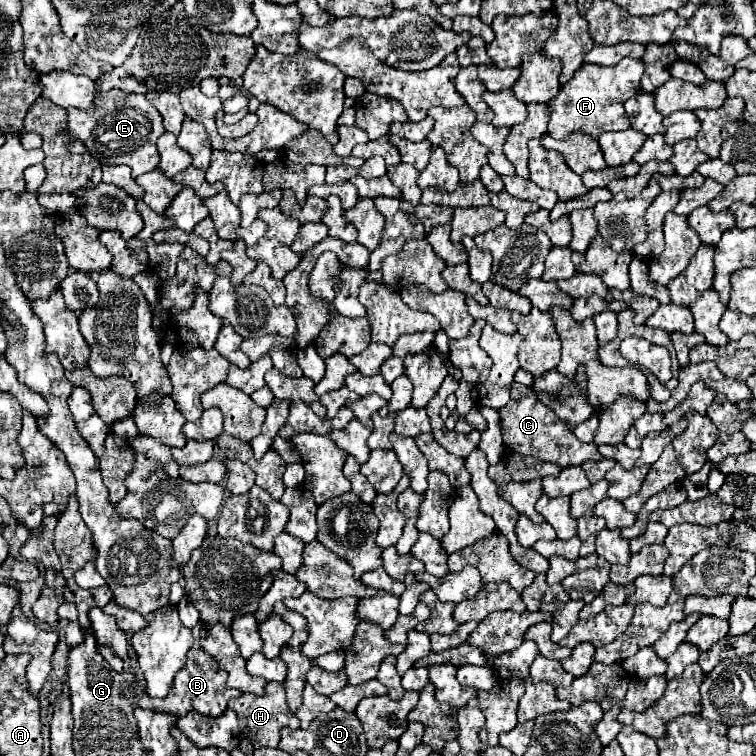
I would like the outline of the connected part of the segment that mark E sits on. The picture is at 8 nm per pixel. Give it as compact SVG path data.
M121 90L99 92L89 110L67 110L69 132L85 142L87 150L101 164L125 164L131 168L133 178L151 172L159 166L157 138L165 132L161 114L143 94L125 94Z

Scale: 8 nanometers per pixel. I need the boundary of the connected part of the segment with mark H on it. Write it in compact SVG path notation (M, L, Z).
M269 682L265 686L265 694L263 696L243 694L243 696L231 700L229 708L237 712L239 728L249 738L249 742L253 744L253 748L265 748L265 746L267 748L275 748L279 744L279 730L283 726L289 726L293 730L299 728L299 718L289 710L285 688L283 688L281 682Z

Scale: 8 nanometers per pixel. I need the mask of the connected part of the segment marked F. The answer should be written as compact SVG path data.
M623 58L619 64L611 68L583 64L575 72L575 76L565 86L561 86L557 98L553 98L547 104L551 114L549 134L557 140L565 140L569 134L581 132L597 140L603 132L627 130L631 124L629 116L625 114L623 102L627 102L629 98L633 98L633 94L637 94L637 90L641 90L639 80L643 76L643 68L645 64L641 58Z

